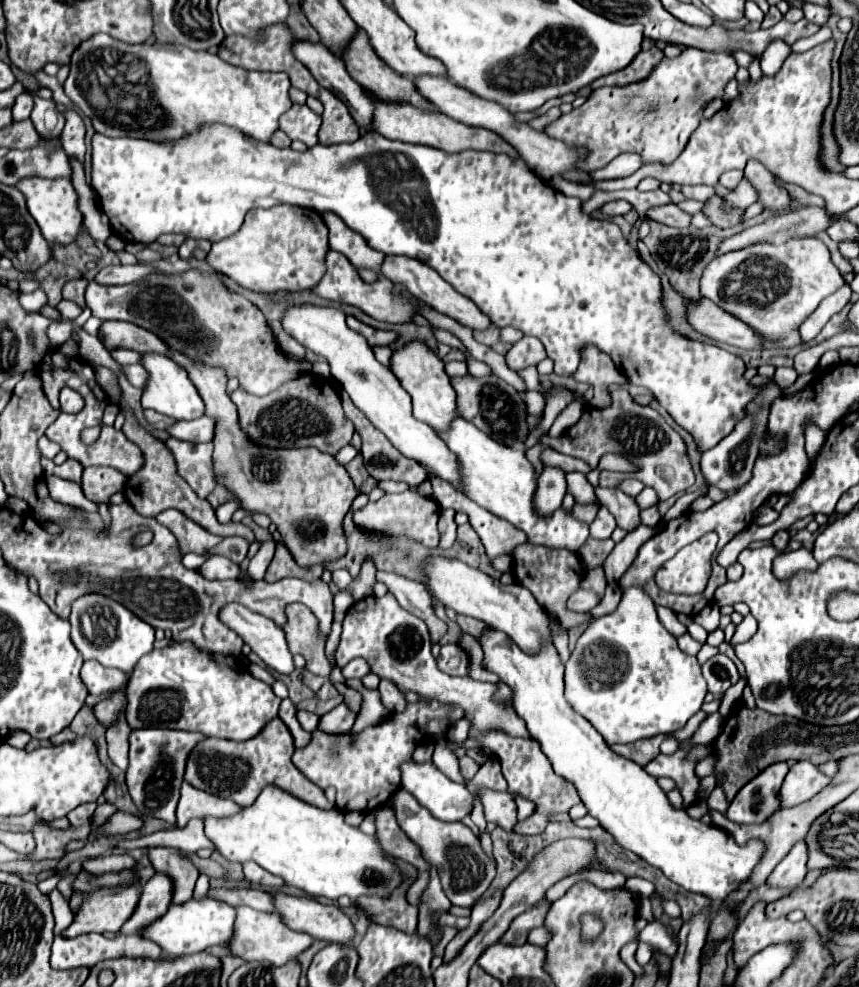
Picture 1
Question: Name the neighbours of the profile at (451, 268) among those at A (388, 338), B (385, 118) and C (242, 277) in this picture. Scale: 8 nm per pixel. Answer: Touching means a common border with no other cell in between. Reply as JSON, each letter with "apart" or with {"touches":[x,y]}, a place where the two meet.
{"A":"apart","B":{"touches":[442,149]},"C":{"touches":[268,207]}}

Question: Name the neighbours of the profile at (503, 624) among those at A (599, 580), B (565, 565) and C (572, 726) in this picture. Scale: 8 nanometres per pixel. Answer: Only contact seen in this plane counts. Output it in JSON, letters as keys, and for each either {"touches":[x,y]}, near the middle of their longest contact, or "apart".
{"A":"apart","B":{"touches":[532,595]},"C":{"touches":[516,643]}}

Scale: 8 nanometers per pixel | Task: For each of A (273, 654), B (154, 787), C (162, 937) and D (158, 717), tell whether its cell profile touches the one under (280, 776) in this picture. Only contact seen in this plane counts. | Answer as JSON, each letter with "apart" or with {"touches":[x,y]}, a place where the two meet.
{"A":"apart","B":{"touches":[189,755]},"C":"apart","D":{"touches":[245,739]}}

